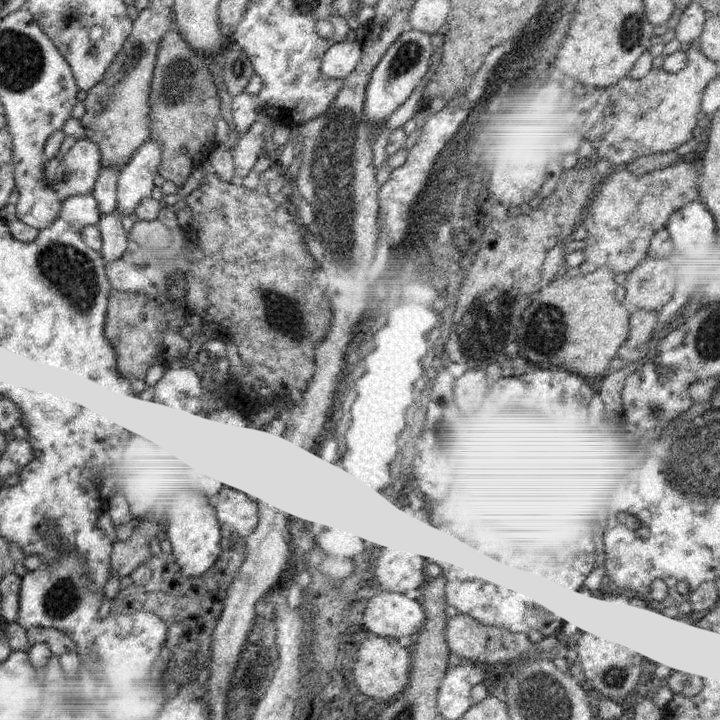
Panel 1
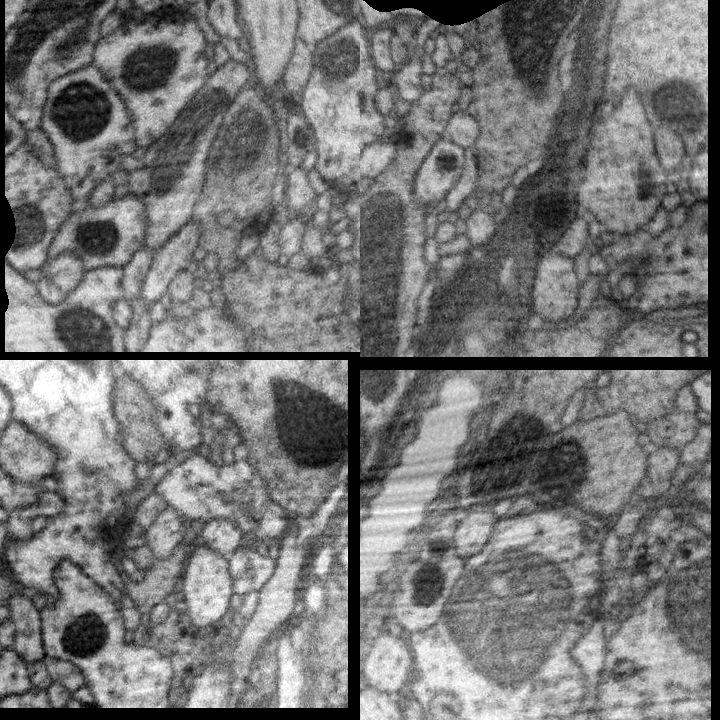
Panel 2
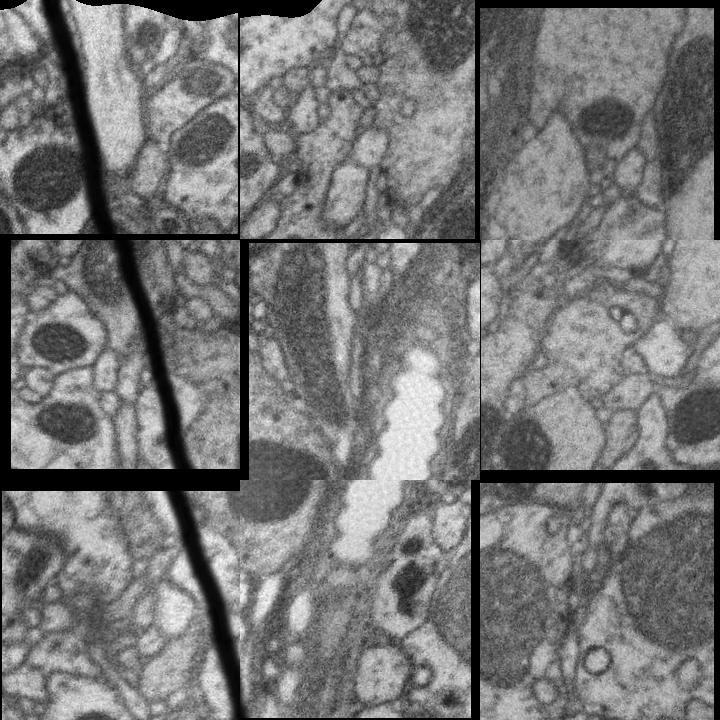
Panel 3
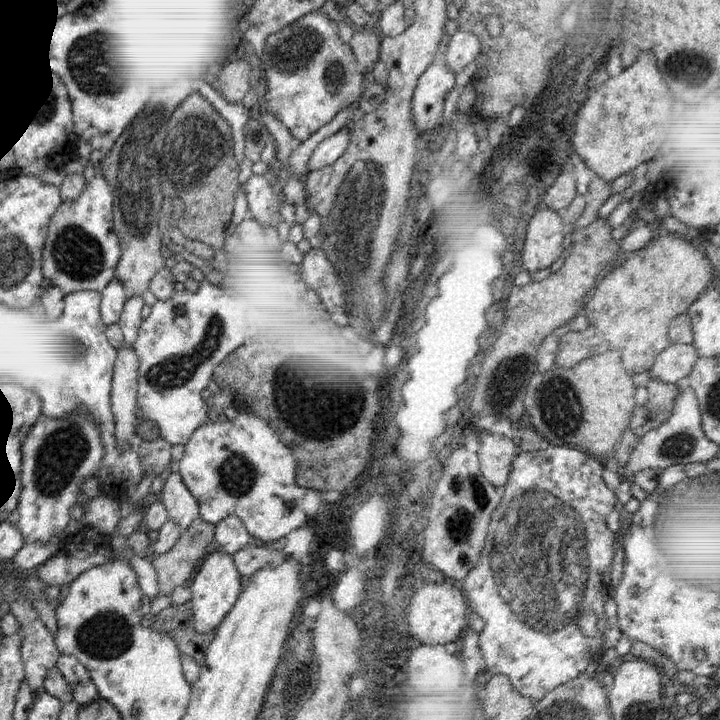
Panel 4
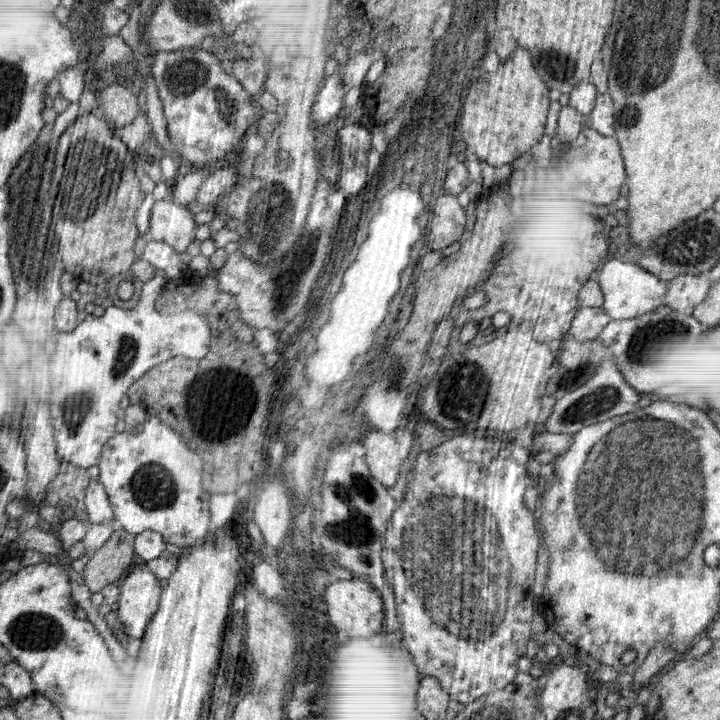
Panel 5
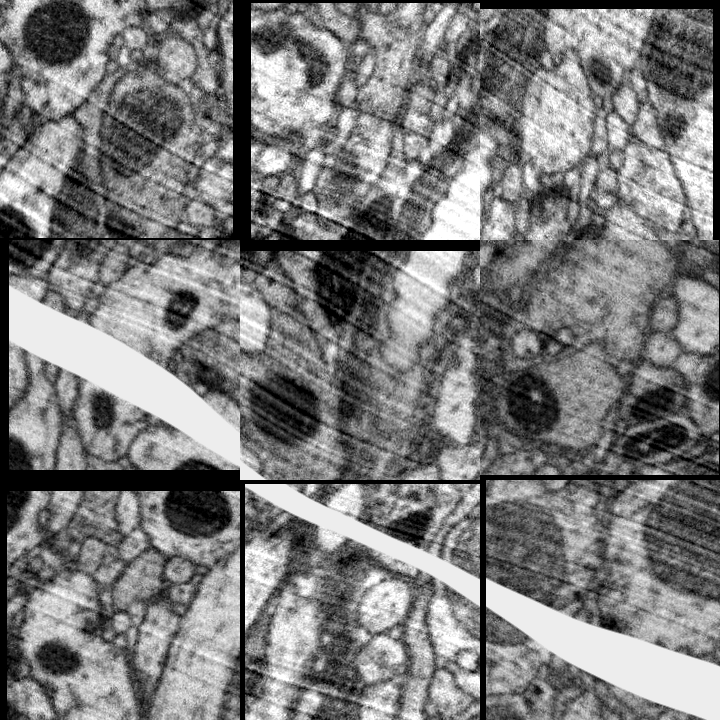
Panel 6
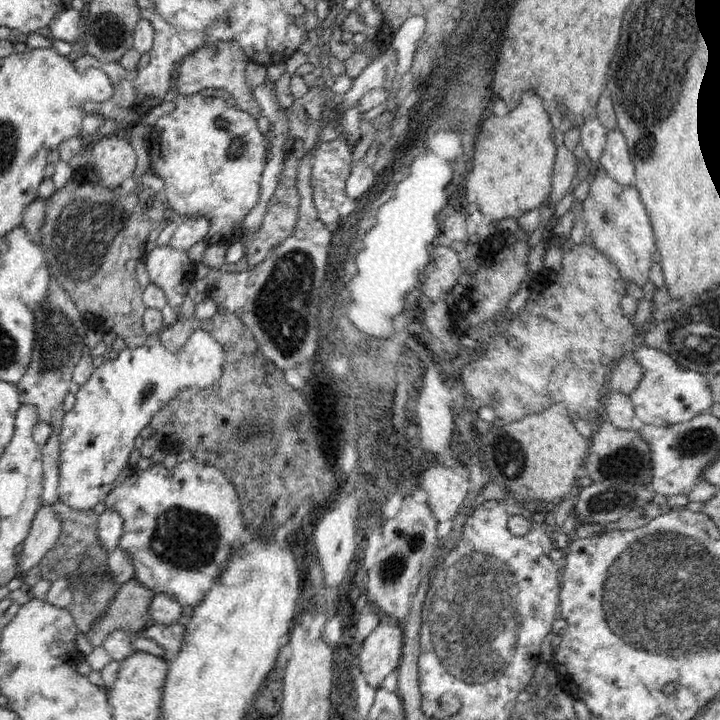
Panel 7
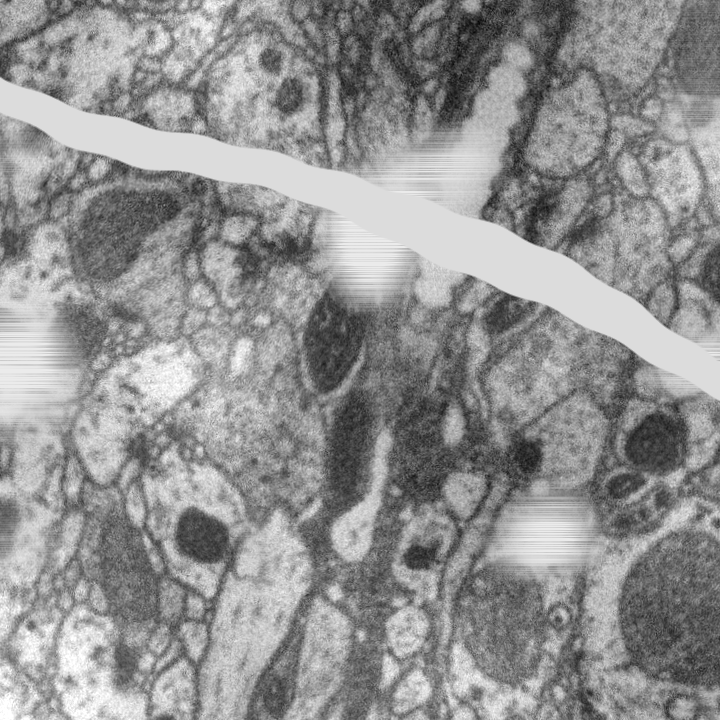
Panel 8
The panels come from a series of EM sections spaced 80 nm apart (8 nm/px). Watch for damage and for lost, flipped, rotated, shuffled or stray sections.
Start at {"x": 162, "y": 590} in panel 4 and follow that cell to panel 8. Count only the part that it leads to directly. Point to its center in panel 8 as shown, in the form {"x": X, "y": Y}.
{"x": 171, "y": 595}

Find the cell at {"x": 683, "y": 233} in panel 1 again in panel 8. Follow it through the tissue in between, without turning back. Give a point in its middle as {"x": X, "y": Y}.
{"x": 702, "y": 329}

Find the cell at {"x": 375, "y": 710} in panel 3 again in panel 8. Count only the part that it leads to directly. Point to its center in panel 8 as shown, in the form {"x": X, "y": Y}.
{"x": 416, "y": 689}

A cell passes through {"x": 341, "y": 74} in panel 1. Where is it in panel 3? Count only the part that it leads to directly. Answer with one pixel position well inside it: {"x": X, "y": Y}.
{"x": 261, "y": 222}

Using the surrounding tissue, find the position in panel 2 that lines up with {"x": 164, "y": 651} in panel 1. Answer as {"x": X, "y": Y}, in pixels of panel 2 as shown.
{"x": 174, "y": 693}

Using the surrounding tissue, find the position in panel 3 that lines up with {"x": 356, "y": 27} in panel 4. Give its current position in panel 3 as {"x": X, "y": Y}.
{"x": 268, "y": 121}

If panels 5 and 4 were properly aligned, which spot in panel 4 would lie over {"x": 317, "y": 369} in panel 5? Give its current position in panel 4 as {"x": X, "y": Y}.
{"x": 427, "y": 371}

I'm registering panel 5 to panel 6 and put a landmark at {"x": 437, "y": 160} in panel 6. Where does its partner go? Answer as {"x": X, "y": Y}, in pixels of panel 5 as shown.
{"x": 360, "y": 185}

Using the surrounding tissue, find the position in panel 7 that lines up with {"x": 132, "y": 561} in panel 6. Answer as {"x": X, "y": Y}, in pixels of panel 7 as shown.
{"x": 108, "y": 596}

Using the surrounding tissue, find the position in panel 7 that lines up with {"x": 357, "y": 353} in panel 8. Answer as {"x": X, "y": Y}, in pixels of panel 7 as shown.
{"x": 309, "y": 326}

